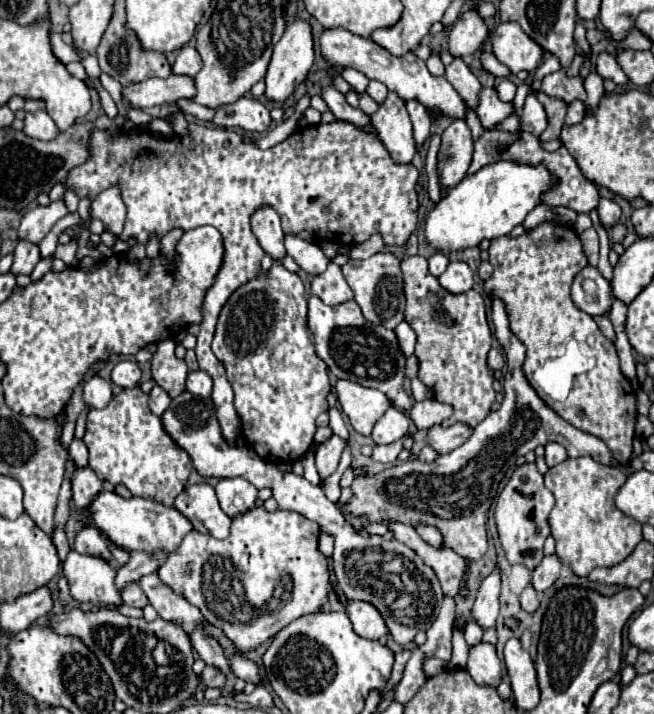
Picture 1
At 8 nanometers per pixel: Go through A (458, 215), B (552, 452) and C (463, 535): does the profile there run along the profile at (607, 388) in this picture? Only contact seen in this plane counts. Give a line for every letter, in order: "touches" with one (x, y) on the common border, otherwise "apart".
A: touches (500, 236)
B: apart
C: touches (549, 406)

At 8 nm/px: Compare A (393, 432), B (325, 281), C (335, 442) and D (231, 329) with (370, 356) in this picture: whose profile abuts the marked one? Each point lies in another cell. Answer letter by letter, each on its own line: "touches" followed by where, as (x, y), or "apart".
A: touches (400, 409)
B: touches (329, 304)
C: apart
D: touches (312, 337)

